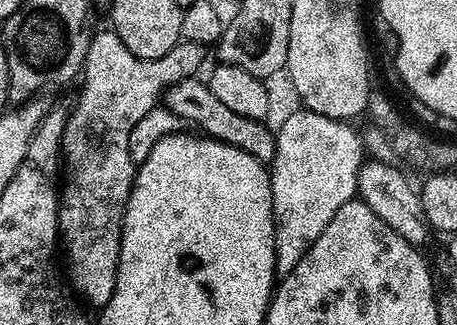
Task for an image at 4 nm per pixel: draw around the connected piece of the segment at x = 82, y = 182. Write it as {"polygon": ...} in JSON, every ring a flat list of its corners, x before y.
{"polygon":[[113,29,95,30,91,34,80,76,82,88,66,117,61,162,64,178,58,201,58,234,64,252,64,271,73,294,83,304,91,303,95,309,106,307,116,289,122,218,136,170,128,149,132,129,144,113,159,106,167,87,199,74,202,51,201,43,179,41,164,57,141,59,120,41]]}

